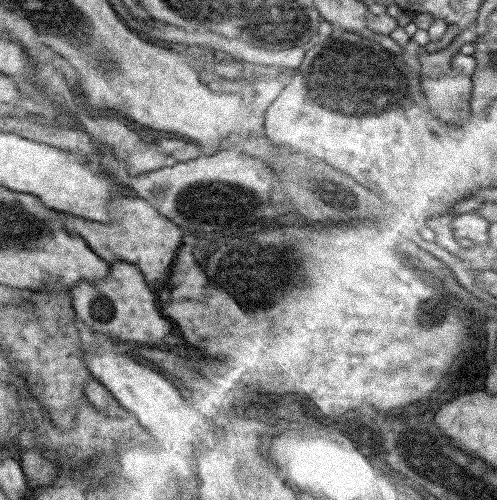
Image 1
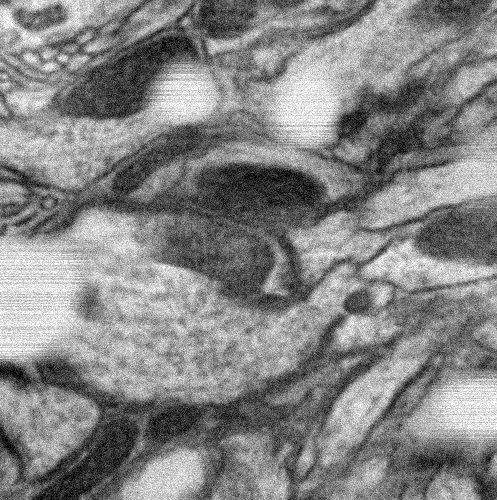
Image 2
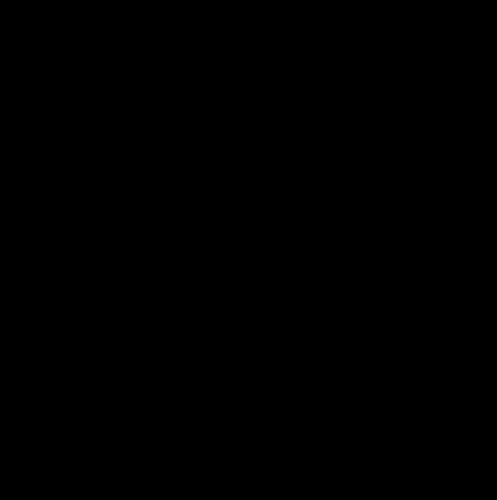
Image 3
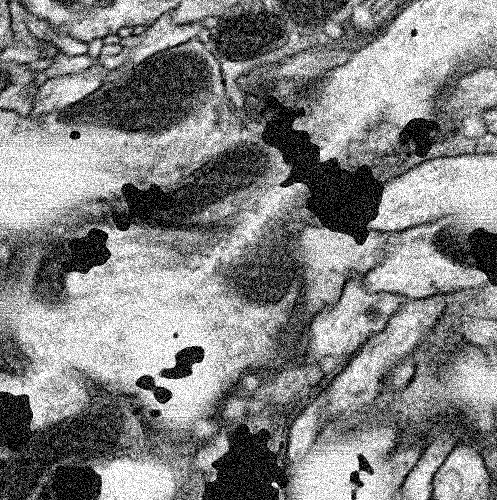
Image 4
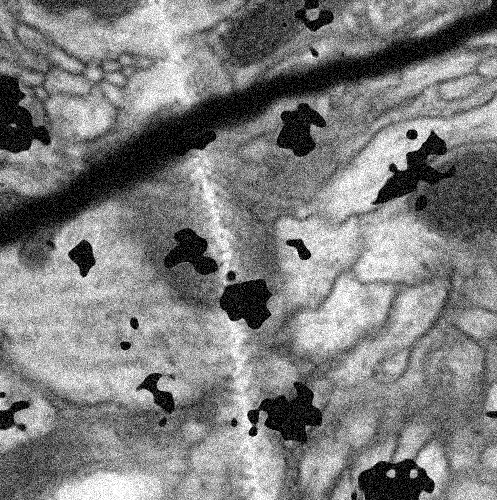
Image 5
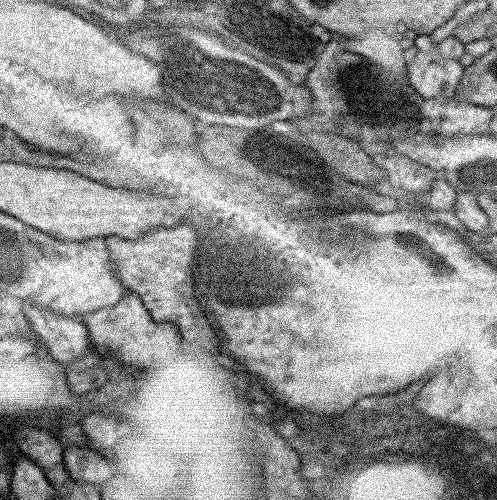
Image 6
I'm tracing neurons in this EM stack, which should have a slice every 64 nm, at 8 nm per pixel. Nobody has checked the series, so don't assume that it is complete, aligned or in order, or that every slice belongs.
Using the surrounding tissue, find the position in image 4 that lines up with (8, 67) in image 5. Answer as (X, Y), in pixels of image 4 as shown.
(16, 56)

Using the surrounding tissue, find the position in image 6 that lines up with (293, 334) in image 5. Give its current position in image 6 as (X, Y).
(173, 343)

